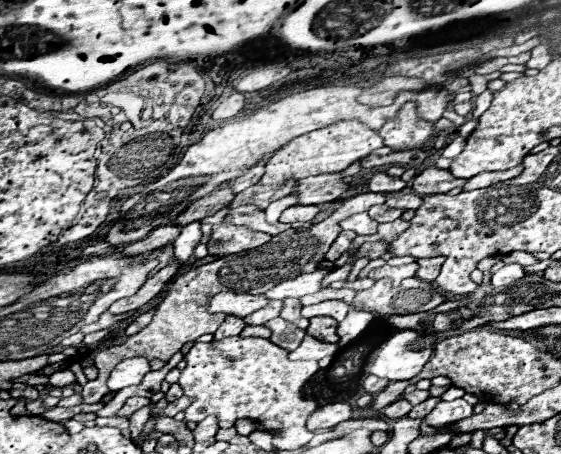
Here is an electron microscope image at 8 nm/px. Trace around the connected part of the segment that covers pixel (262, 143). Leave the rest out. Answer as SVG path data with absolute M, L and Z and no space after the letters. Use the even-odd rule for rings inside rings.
M318 86L298 94L290 94L266 108L256 110L250 116L244 118L234 118L230 122L226 122L220 128L210 130L200 142L192 144L186 154L182 156L182 160L160 180L156 180L154 184L148 184L148 192L144 194L136 194L130 196L126 200L122 200L122 210L120 210L120 218L112 224L106 240L120 248L126 246L130 242L142 240L144 236L148 236L156 226L164 226L168 222L172 222L180 212L184 212L194 200L214 192L218 186L222 186L224 182L230 182L234 178L238 178L238 170L248 170L252 168L256 162L270 158L276 150L280 150L284 144L288 144L292 138L302 136L310 130L318 130L324 126L330 126L334 122L340 120L362 120L368 126L372 126L374 130L378 130L386 120L394 118L398 108L406 102L406 100L416 100L418 102L418 114L424 120L436 122L442 118L442 112L446 108L448 96L450 92L446 88L432 88L432 90L422 90L422 92L400 92L400 96L396 98L396 102L392 106L384 106L384 108L370 108L366 104L358 102L360 96L360 88L356 86Z

